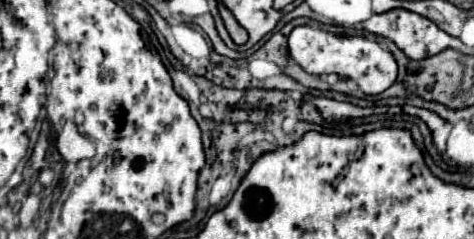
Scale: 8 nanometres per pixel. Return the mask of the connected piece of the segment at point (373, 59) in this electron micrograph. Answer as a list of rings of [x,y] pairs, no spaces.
[[[296,27],[288,37],[288,51],[290,51],[290,57],[306,73],[344,75],[348,79],[354,79],[366,95],[378,95],[378,93],[386,91],[396,81],[396,73],[398,73],[392,53],[388,49],[384,49],[380,43],[370,41],[366,37],[340,37],[340,35],[332,35],[324,29]]]

